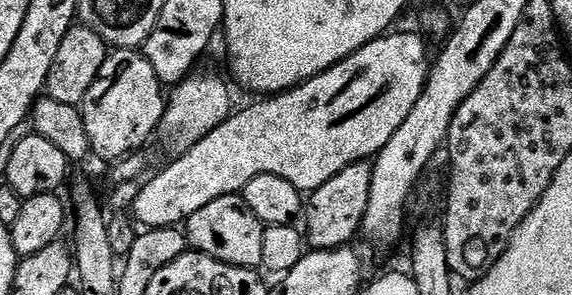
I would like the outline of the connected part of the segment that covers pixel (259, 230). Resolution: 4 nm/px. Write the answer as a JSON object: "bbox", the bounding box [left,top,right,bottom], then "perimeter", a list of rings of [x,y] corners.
{"bbox":[184,195,265,271],"perimeter":[[[234,195],[223,199],[214,199],[207,207],[199,207],[195,215],[184,222],[185,236],[189,244],[198,253],[211,255],[228,265],[243,267],[254,271],[261,269],[263,263],[263,231],[265,226],[247,207],[244,196]]]}

